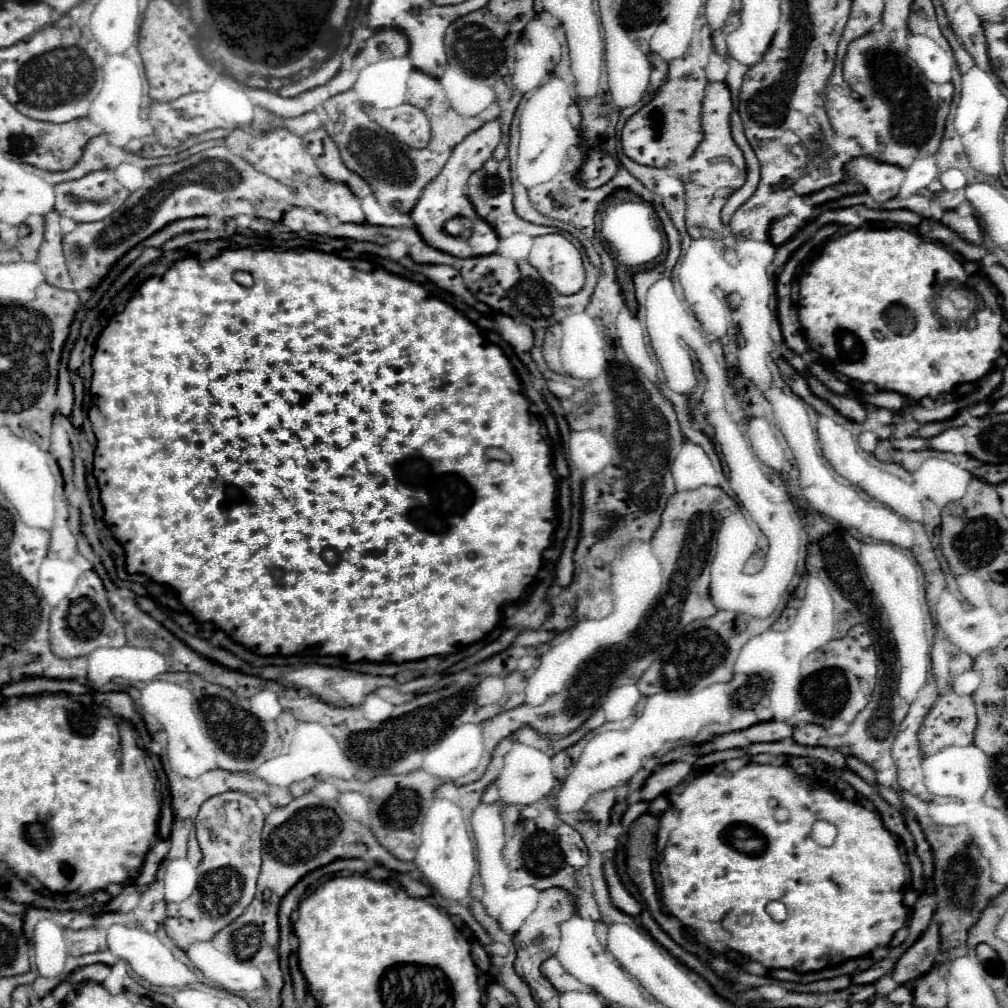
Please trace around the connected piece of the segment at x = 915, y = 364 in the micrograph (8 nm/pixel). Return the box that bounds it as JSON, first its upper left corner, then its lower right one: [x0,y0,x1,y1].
[799,228,1003,402]

